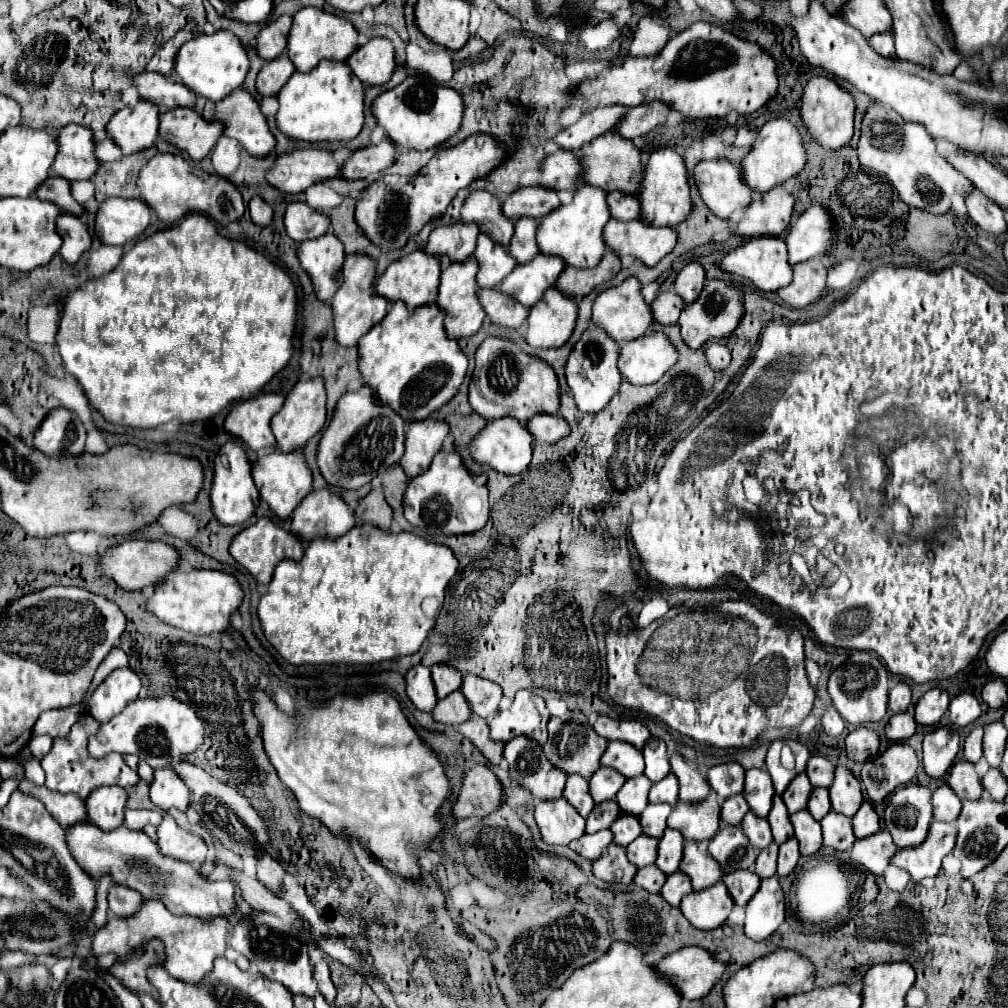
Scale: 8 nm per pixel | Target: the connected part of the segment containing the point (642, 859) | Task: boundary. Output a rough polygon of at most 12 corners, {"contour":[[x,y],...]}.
{"contour":[[640,835],[626,847],[636,867],[656,861],[658,839]]}

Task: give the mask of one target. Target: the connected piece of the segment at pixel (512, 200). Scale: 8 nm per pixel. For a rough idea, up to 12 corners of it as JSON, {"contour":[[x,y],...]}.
{"contour":[[524,187],[508,195],[502,213],[540,221],[558,205],[556,191]]}

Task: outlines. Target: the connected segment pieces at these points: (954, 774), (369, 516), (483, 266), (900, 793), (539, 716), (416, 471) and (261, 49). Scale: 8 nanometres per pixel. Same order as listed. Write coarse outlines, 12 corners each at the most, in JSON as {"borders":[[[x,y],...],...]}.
{"borders":[[[968,761],[950,767],[946,783],[964,799],[980,799],[982,783]],[[382,489],[370,491],[354,511],[362,523],[388,529],[392,509]],[[478,235],[472,253],[480,289],[498,287],[518,265],[516,259]],[[932,791],[892,793],[884,827],[898,849],[916,847],[932,821]],[[518,691],[488,725],[494,741],[546,743],[544,699]],[[432,417],[410,423],[398,461],[408,479],[430,467],[450,427]],[[292,17],[262,27],[256,53],[264,61],[284,53]]]}

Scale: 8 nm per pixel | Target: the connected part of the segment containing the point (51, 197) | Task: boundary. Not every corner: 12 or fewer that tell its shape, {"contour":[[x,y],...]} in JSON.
{"contour":[[50,175],[36,197],[80,215],[84,209],[70,193],[66,179]]}

